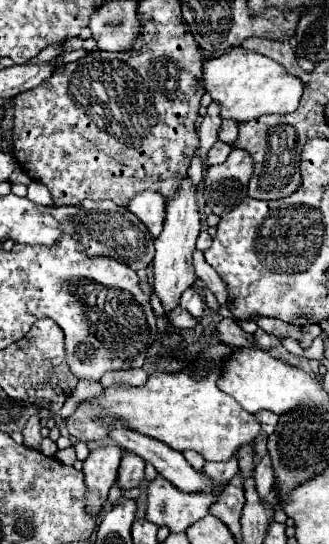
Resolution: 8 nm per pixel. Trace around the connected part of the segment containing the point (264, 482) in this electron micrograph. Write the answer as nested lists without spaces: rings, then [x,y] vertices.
[[[264,456],[264,458],[260,460],[260,464],[254,468],[254,482],[256,482],[256,492],[258,492],[260,500],[264,502],[264,506],[270,508],[268,496],[270,496],[270,492],[272,492],[274,480],[272,480],[272,464],[270,464],[268,456]]]

